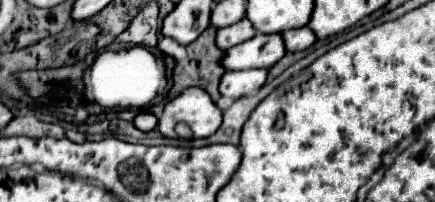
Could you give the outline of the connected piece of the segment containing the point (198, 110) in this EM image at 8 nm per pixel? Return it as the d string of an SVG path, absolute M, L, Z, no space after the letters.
M192 87L182 91L164 107L158 129L164 137L176 137L174 127L178 123L186 123L192 129L192 139L208 137L218 131L222 123L222 111L214 105L206 91Z

